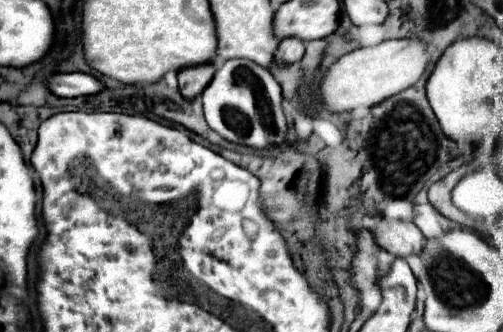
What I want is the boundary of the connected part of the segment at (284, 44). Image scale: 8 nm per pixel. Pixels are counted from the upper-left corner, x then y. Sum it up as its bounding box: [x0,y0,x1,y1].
[276,36,306,64]

